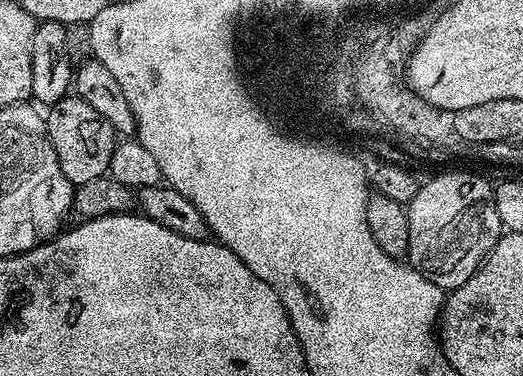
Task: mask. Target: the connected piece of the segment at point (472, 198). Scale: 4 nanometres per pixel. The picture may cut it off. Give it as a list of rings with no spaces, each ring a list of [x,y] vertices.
[[[445,171],[442,175],[437,175],[434,179],[429,179],[418,186],[417,192],[413,200],[407,204],[409,212],[409,254],[407,256],[408,262],[419,273],[423,273],[423,277],[427,277],[427,281],[431,281],[435,285],[439,285],[443,289],[452,289],[466,283],[470,277],[481,267],[481,263],[489,256],[489,247],[477,247],[485,238],[490,235],[490,240],[496,241],[501,238],[503,228],[501,226],[501,218],[497,212],[497,196],[495,194],[494,184],[489,184],[487,180],[481,175],[472,175],[469,171]]]

